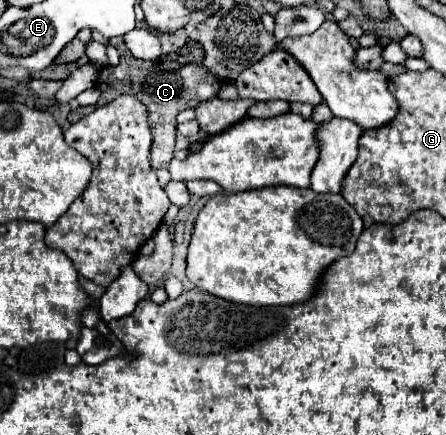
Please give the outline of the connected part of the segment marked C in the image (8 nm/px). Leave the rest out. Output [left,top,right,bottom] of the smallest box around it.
[98,38,220,168]

